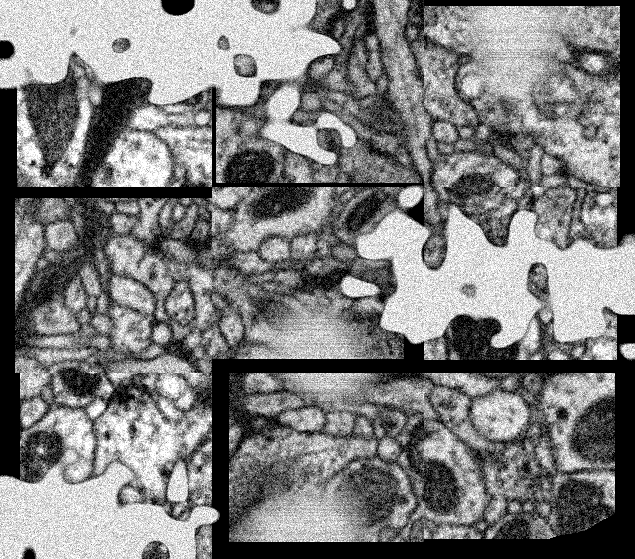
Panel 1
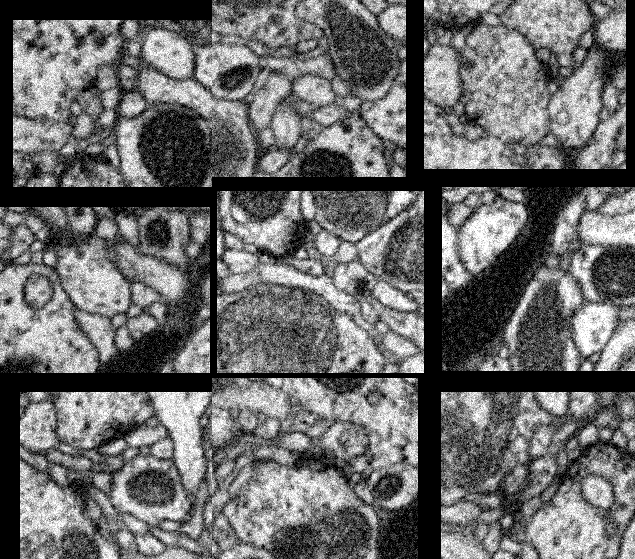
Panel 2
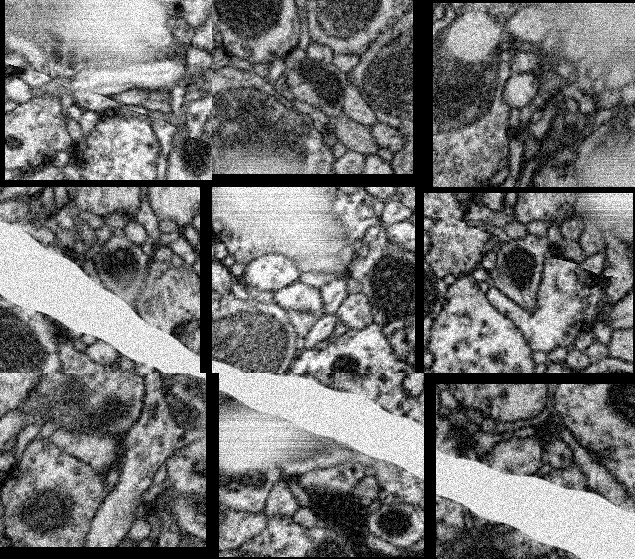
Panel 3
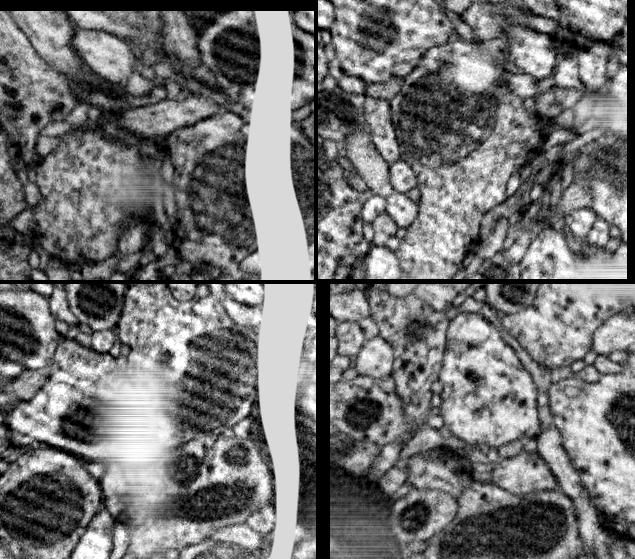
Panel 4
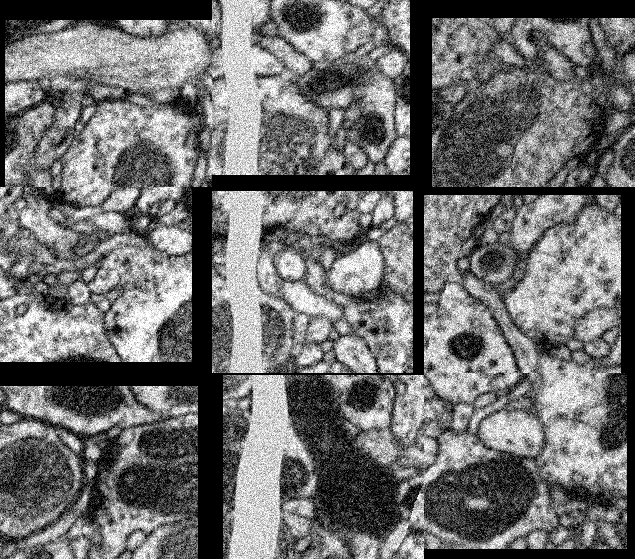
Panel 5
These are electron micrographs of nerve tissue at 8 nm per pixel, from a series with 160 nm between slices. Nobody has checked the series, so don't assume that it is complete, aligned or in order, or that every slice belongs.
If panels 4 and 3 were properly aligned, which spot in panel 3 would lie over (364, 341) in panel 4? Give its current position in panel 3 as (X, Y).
(344, 308)

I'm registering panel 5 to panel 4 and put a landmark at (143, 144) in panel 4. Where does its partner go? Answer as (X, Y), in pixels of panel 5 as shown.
(185, 122)

